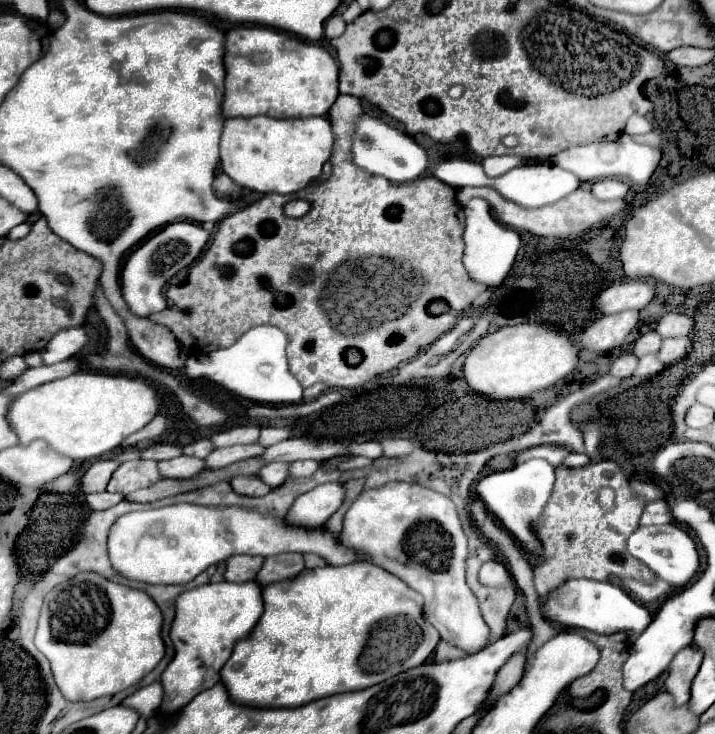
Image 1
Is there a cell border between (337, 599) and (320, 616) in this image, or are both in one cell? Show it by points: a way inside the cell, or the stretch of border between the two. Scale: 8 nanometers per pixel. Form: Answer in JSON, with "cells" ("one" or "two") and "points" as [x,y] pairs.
{"cells":"one","points":[[345,601]]}

